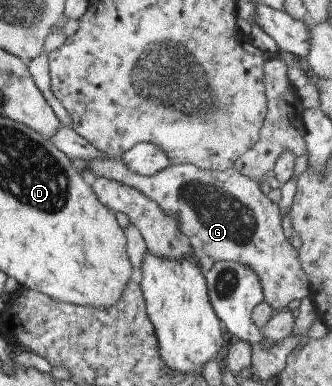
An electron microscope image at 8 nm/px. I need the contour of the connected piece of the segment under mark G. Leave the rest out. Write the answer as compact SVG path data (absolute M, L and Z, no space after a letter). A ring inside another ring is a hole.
M99 155L97 159L86 162L84 170L88 170L95 177L103 176L107 180L115 180L136 188L149 200L155 202L165 216L176 219L179 230L190 243L191 248L200 255L209 256L214 261L239 262L251 268L259 280L264 301L274 312L286 310L291 300L301 300L309 296L309 281L299 264L298 252L285 240L281 231L277 204L271 202L267 195L261 192L256 181L243 176L234 167L222 171L209 171L197 168L193 164L173 164L157 174L145 176L131 172L121 161L105 160Z

